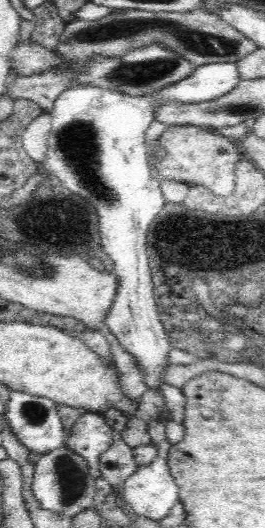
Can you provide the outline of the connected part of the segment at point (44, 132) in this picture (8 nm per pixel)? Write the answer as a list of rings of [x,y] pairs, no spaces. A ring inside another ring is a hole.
[[[44,111],[29,126],[22,134],[22,145],[26,153],[36,162],[45,161],[45,156],[48,150],[48,138],[52,129],[51,114]]]

